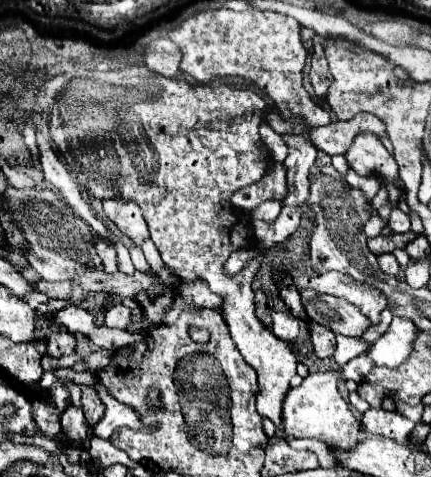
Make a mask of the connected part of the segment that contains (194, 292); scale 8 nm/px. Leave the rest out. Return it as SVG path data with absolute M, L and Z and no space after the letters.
M195 279L189 283L179 283L175 291L175 300L172 310L166 315L165 321L177 321L184 305L197 305L197 307L215 308L222 305L223 299L209 291L203 279Z

